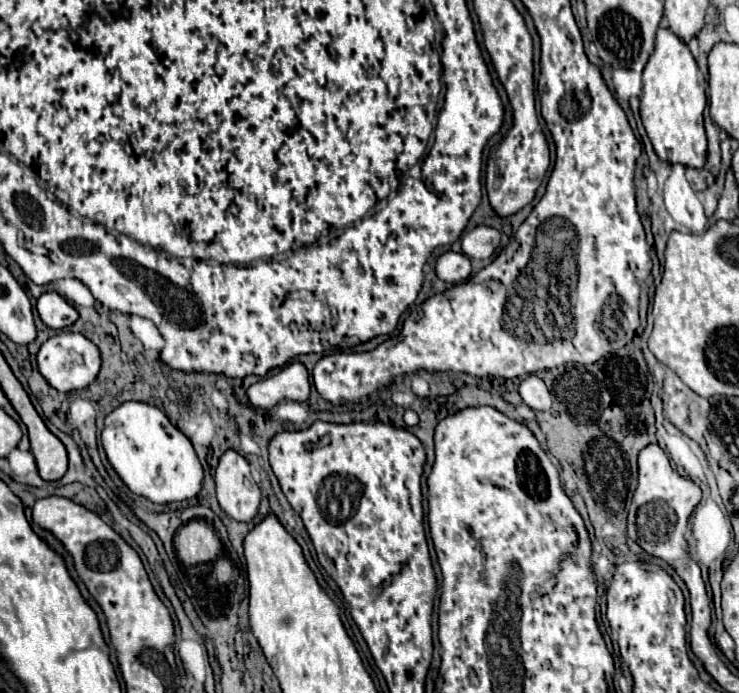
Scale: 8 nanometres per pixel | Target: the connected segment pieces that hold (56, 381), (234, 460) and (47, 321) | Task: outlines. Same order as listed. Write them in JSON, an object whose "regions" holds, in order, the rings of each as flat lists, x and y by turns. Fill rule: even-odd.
{"regions":[[[61,332,49,338,47,342,43,342,43,346,37,352,37,368,51,388,59,392,73,392,73,390,87,388,95,380,101,368,101,356,97,346,91,340,87,340,83,334]],[[227,450,219,460,215,482,221,510,237,522,251,522,261,502,261,490,251,476,249,462,235,450]],[[57,292,41,294,41,298,37,300,37,312,39,312,39,318,43,320,43,324,49,328,55,328,55,330,67,328,79,318,77,310]]]}

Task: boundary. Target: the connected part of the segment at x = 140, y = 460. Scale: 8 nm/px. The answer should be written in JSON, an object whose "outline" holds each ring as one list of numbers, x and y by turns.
{"outline":[[143,402,121,404,105,418,101,442,113,470,137,496,155,504,169,504,193,498,201,490,203,468,193,444,155,406]]}

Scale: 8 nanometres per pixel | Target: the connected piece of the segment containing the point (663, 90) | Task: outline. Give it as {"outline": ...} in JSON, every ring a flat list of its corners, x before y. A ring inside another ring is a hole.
{"outline":[[659,28,655,36,655,50,643,70,641,120,647,136,661,160,677,160,683,166,701,168,705,164,707,140,703,128,703,110,707,104,705,78,689,52,687,44,669,28]]}

